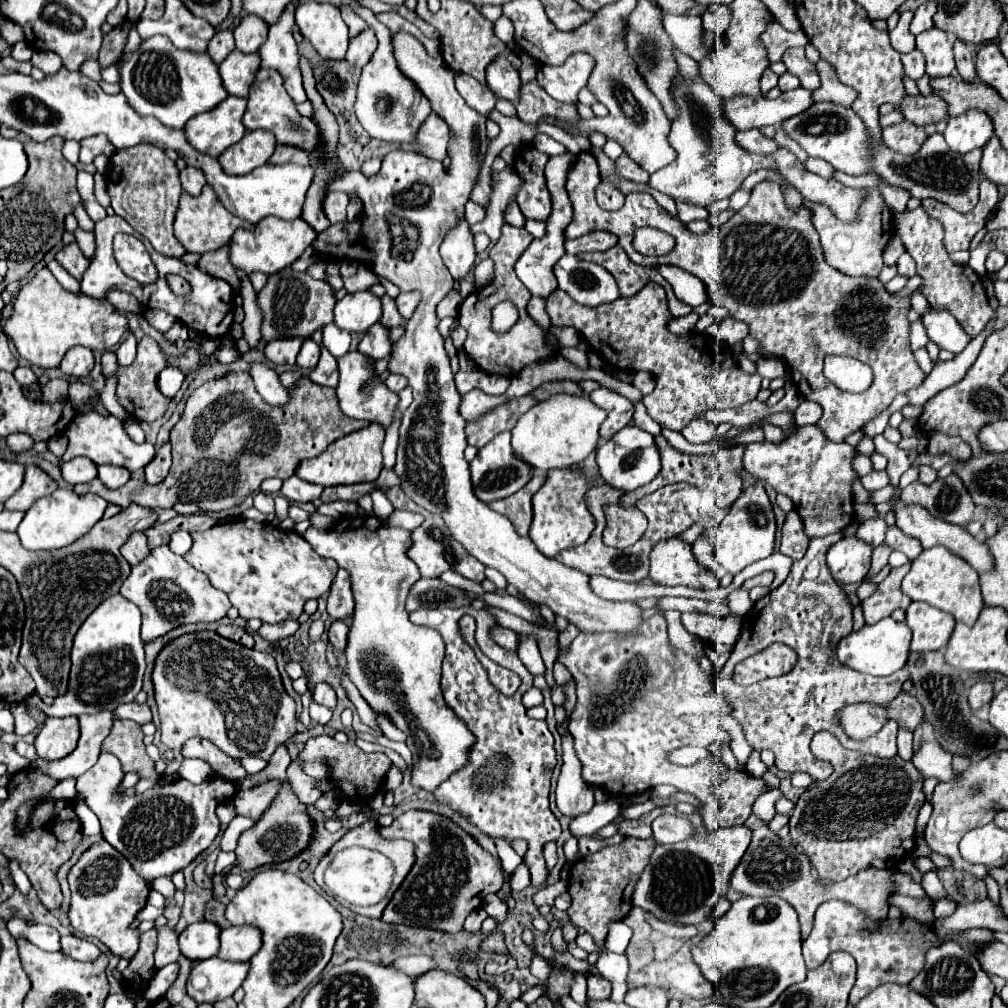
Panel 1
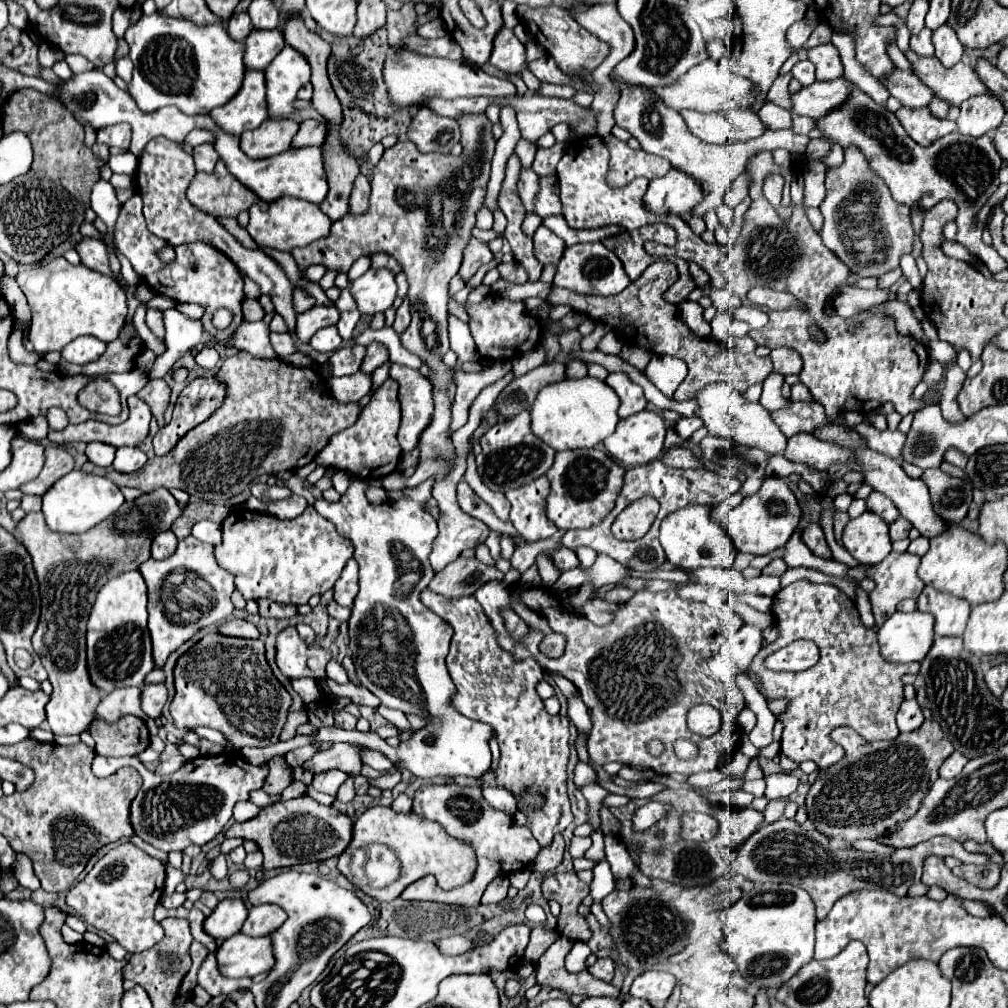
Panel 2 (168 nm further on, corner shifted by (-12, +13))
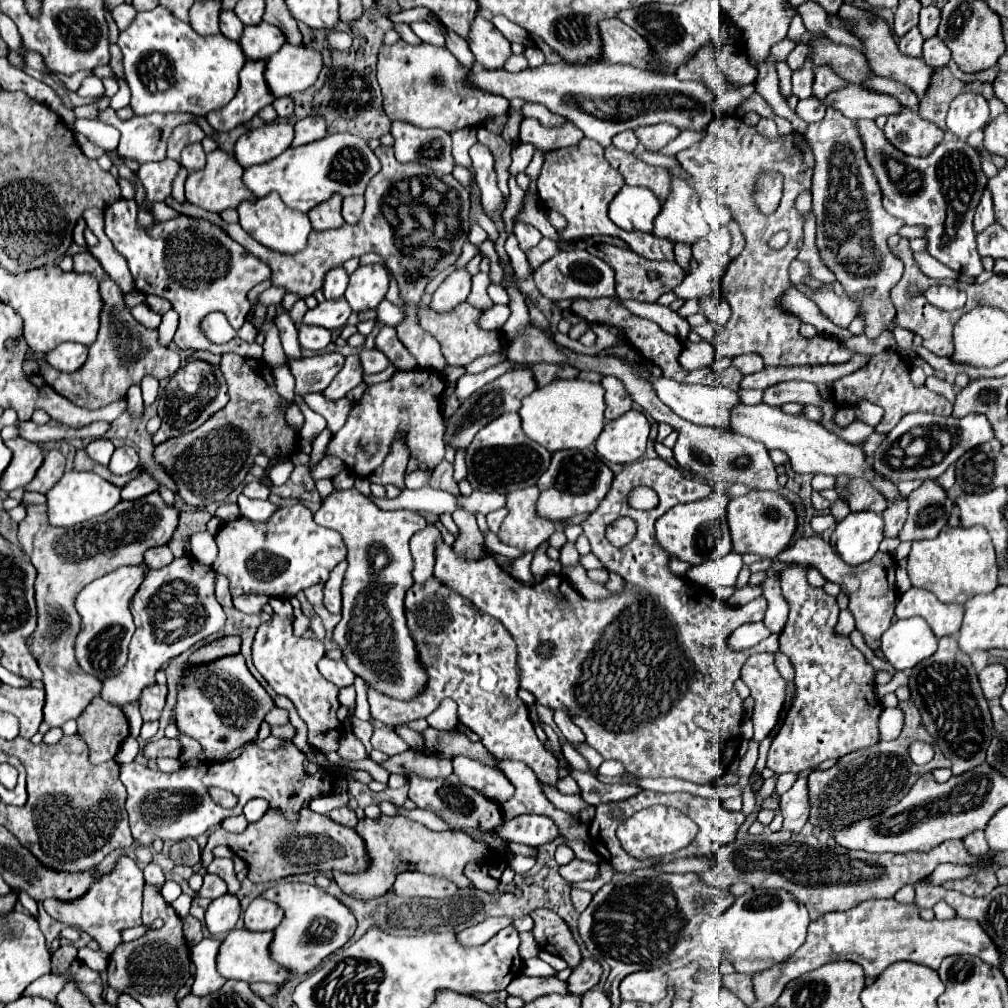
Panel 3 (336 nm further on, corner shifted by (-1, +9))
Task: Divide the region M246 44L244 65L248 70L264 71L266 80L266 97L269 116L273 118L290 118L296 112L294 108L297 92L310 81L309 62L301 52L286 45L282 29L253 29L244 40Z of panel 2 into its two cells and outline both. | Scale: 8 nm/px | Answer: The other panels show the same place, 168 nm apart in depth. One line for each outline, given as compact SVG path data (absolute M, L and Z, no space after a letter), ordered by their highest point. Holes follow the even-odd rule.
M253 29L244 40L244 65L248 70L264 71L286 46L282 29Z
M286 45L264 70L264 76L269 116L278 119L292 117L296 112L293 102L297 99L297 92L310 81L307 59Z

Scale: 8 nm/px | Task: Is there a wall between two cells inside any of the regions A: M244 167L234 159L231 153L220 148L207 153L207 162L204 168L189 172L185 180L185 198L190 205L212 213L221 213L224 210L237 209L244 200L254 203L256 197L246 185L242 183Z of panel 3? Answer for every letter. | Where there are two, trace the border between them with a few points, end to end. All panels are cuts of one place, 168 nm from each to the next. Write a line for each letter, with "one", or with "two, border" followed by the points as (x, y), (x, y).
A: one

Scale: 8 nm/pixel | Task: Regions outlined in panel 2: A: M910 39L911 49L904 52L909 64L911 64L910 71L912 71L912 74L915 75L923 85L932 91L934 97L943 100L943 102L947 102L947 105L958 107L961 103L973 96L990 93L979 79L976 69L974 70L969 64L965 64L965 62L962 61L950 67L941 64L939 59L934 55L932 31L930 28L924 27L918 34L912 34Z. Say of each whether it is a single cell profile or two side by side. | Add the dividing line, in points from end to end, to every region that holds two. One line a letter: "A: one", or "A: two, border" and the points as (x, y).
A: two, border (909, 49), (920, 55), (934, 55)

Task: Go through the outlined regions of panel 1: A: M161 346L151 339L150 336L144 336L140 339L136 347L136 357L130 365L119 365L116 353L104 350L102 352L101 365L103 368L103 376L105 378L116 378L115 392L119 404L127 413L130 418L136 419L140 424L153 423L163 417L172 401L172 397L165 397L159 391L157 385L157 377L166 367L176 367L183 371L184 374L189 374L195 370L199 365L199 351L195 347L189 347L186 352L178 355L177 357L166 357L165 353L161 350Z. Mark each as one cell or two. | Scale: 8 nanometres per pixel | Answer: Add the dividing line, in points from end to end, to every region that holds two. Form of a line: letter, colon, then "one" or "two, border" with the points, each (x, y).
A: one

